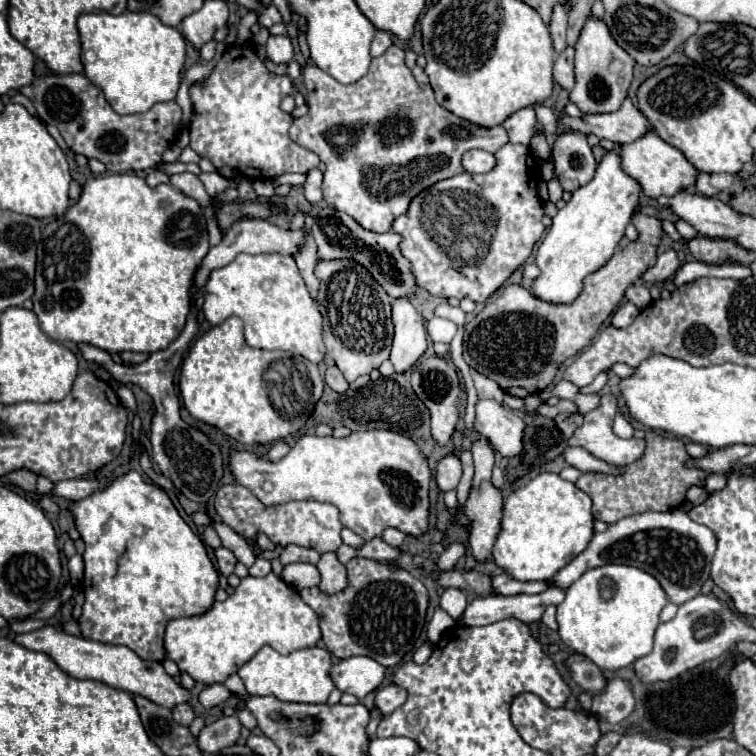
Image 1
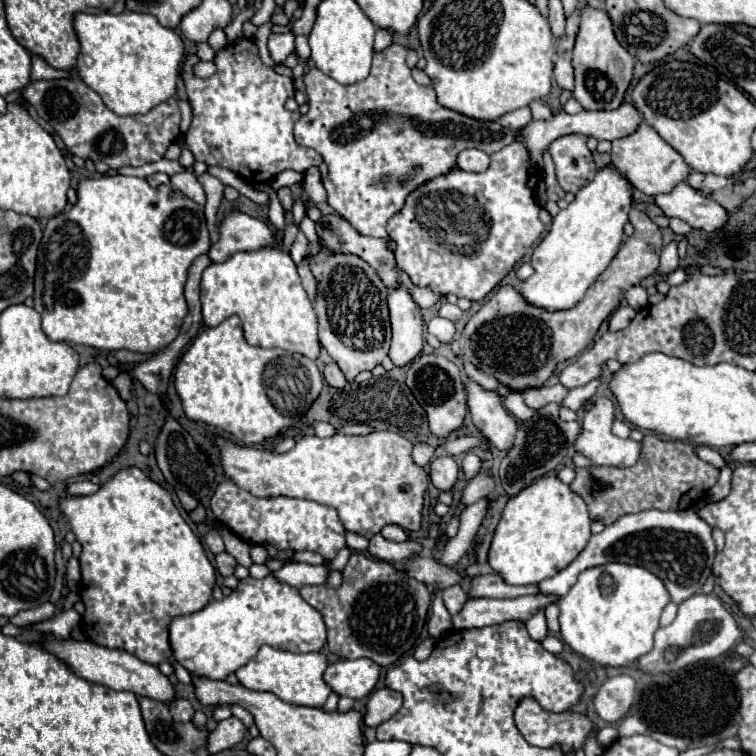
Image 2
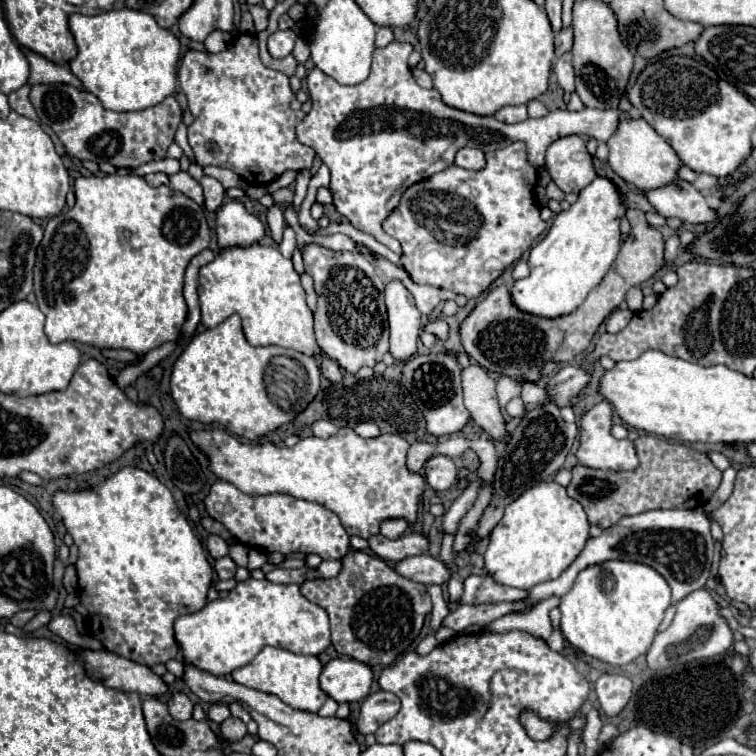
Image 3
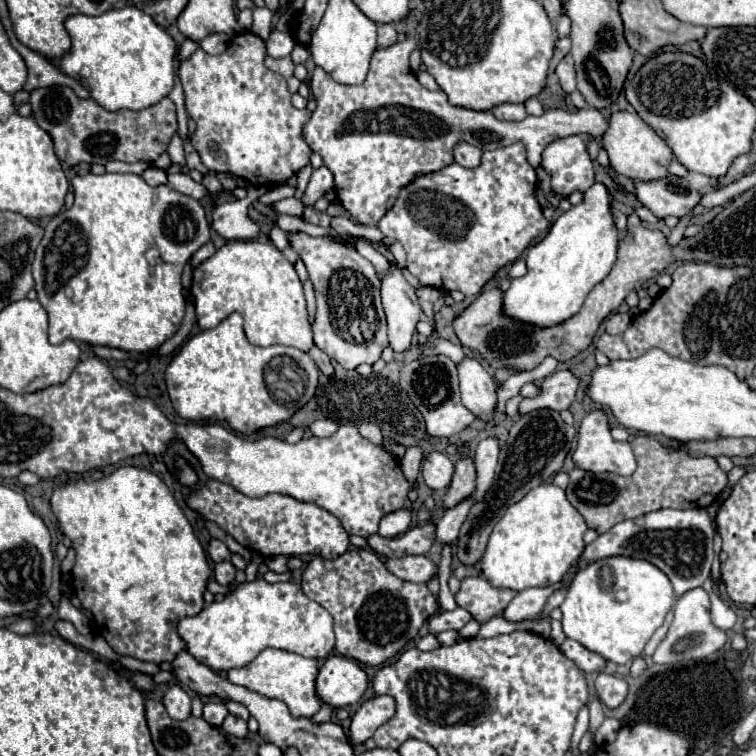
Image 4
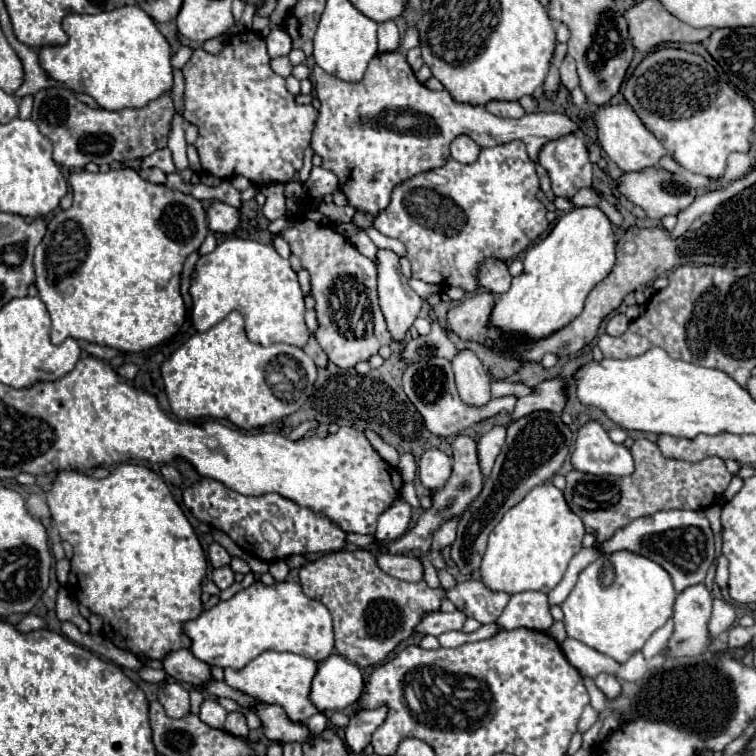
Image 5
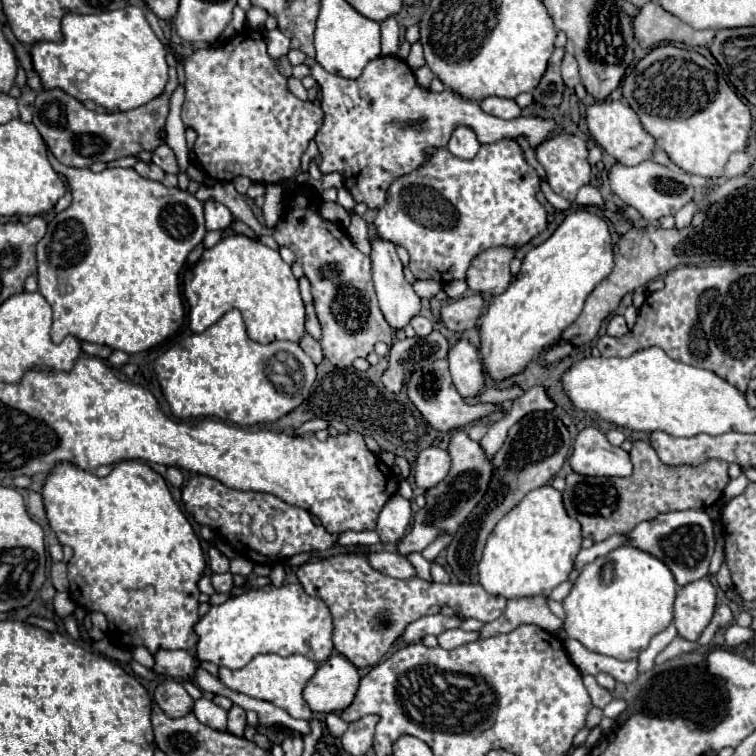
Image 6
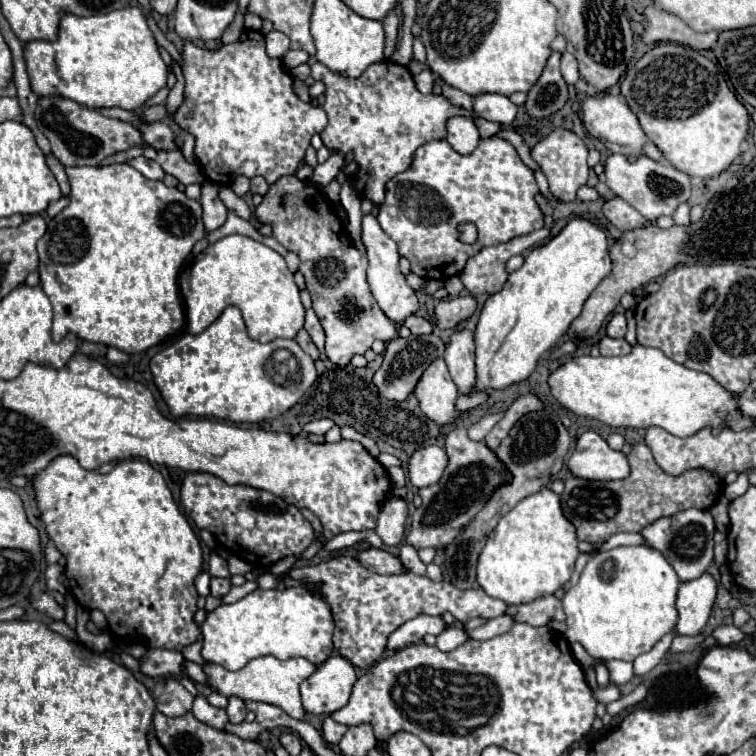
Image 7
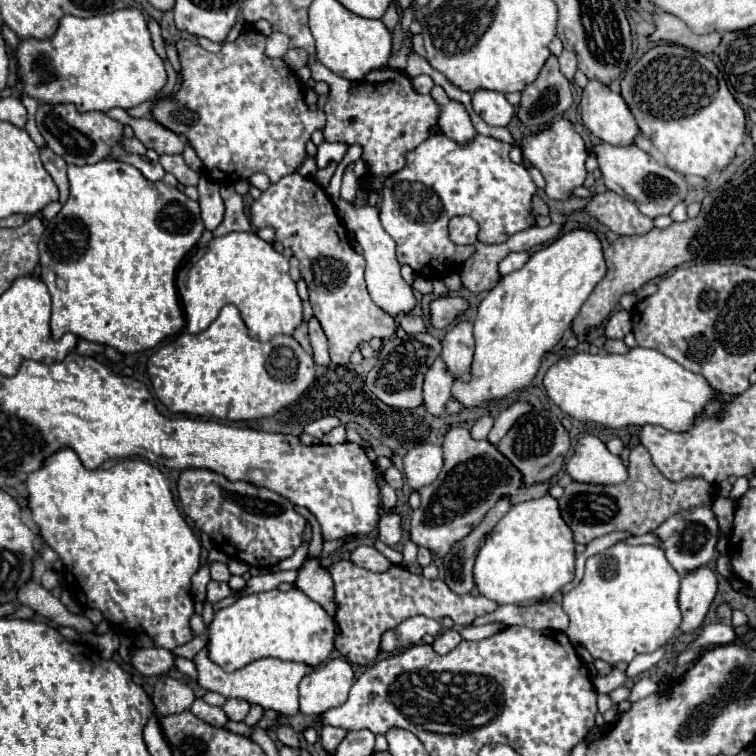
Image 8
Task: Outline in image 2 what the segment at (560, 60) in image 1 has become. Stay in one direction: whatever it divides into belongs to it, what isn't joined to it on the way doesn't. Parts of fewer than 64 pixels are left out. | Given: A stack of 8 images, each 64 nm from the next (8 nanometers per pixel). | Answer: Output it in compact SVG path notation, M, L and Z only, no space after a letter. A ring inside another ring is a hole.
M564 52L556 58L554 78L556 78L560 88L572 92L572 88L574 88L574 70L572 70L572 54L570 52Z

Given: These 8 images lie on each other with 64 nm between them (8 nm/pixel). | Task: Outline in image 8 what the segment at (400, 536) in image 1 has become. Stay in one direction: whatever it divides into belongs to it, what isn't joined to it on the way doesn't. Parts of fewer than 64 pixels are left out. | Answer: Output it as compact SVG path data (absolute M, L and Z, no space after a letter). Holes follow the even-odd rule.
M386 512L380 518L380 540L388 546L394 546L400 540L400 516L394 512Z

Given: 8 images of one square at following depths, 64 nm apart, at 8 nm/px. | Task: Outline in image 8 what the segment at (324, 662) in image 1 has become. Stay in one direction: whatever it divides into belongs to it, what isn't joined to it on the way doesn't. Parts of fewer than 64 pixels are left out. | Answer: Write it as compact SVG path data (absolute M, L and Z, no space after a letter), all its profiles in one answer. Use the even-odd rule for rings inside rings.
M204 648L194 656L194 664L198 670L196 682L200 688L222 694L224 698L242 698L250 704L260 704L264 710L274 710L284 716L294 716L298 712L298 684L306 674L312 672L312 668L306 664L284 662L276 658L260 658L228 674L220 666L212 664L212 660L208 660L208 652L204 652Z

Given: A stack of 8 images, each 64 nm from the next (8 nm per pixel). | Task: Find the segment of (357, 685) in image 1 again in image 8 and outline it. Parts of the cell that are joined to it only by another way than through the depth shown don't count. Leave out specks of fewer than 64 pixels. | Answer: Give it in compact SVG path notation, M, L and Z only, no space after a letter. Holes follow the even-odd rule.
M330 660L324 668L314 668L300 682L300 712L318 716L344 704L352 682L352 666L344 660Z

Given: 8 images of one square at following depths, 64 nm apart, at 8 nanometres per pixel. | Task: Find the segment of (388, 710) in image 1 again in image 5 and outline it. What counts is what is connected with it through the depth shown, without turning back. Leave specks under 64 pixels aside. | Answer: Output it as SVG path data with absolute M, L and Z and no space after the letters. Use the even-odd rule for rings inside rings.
M386 708L378 710L362 710L350 718L350 724L344 734L344 742L352 752L362 752L374 734L374 730L384 722L386 718Z

